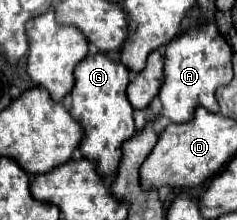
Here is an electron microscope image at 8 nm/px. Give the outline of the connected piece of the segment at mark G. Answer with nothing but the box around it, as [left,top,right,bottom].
[71,53,135,177]

